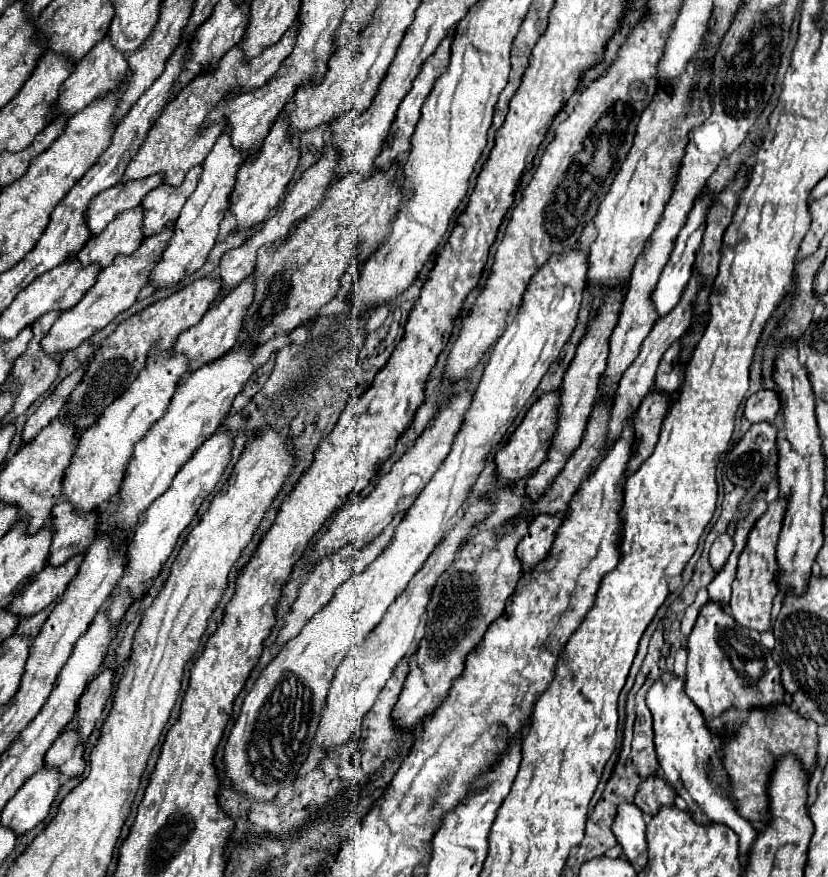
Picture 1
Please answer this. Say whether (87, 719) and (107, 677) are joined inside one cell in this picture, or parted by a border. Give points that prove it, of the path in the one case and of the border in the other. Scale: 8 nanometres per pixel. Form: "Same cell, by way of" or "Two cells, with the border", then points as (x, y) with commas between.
Same cell, by way of (96, 699)

